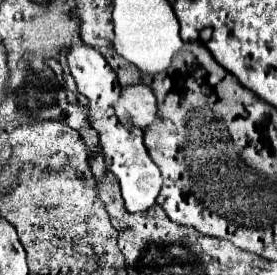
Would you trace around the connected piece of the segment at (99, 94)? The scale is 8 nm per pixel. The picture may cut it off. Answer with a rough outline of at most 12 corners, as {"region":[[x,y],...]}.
{"region":[[87,44],[69,50],[109,170],[129,212],[155,204],[163,178],[143,132],[113,112],[117,74]]}

